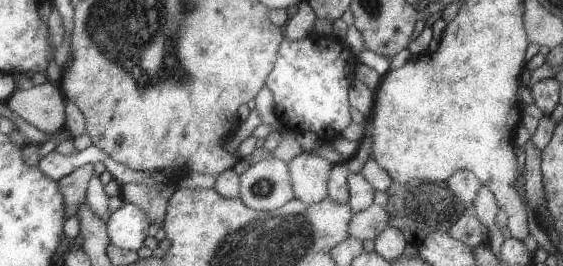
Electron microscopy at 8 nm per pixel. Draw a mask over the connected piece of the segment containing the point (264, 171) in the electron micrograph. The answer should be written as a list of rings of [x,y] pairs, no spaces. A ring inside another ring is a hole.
[[[269,157],[249,165],[240,175],[240,199],[258,211],[280,209],[296,198],[288,163]]]

